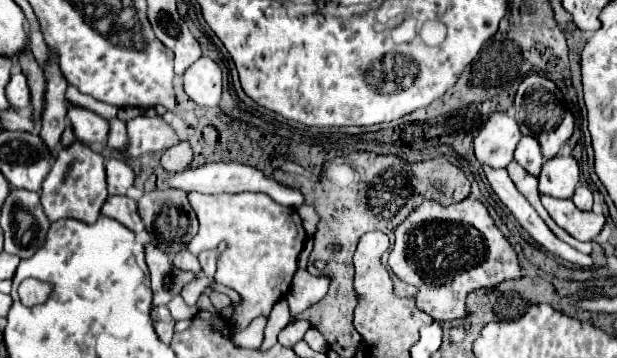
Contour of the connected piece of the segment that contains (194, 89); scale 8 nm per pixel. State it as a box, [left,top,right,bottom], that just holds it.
[184,56,222,106]

